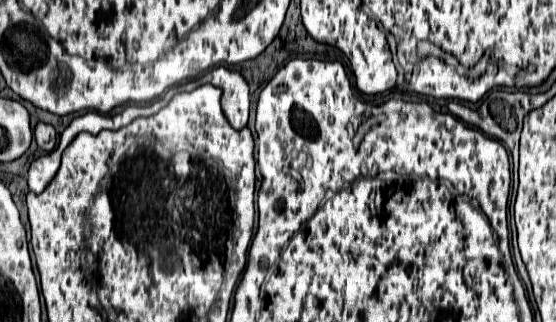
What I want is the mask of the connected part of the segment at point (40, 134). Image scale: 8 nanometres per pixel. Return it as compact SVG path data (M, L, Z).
M39 122L39 124L35 126L35 130L33 130L33 138L35 138L35 142L37 142L37 146L39 146L41 150L51 152L51 150L55 148L55 138L57 138L57 134L55 134L55 128L53 128L51 124Z

